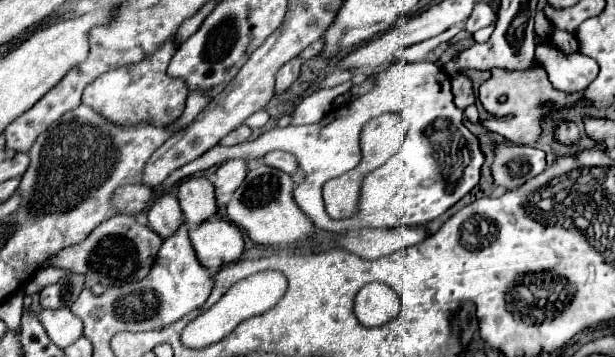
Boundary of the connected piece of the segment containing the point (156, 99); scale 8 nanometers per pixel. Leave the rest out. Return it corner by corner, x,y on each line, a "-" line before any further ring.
171,38
161,48
157,48
149,58
133,66
121,66
117,70
101,74
85,88
83,104
101,112
105,118
109,118
115,124
133,126
139,122
153,122
155,126
167,126
169,122
177,120
183,114
187,98
185,82
177,82
177,78
169,78
167,74
167,66
175,50
177,46

